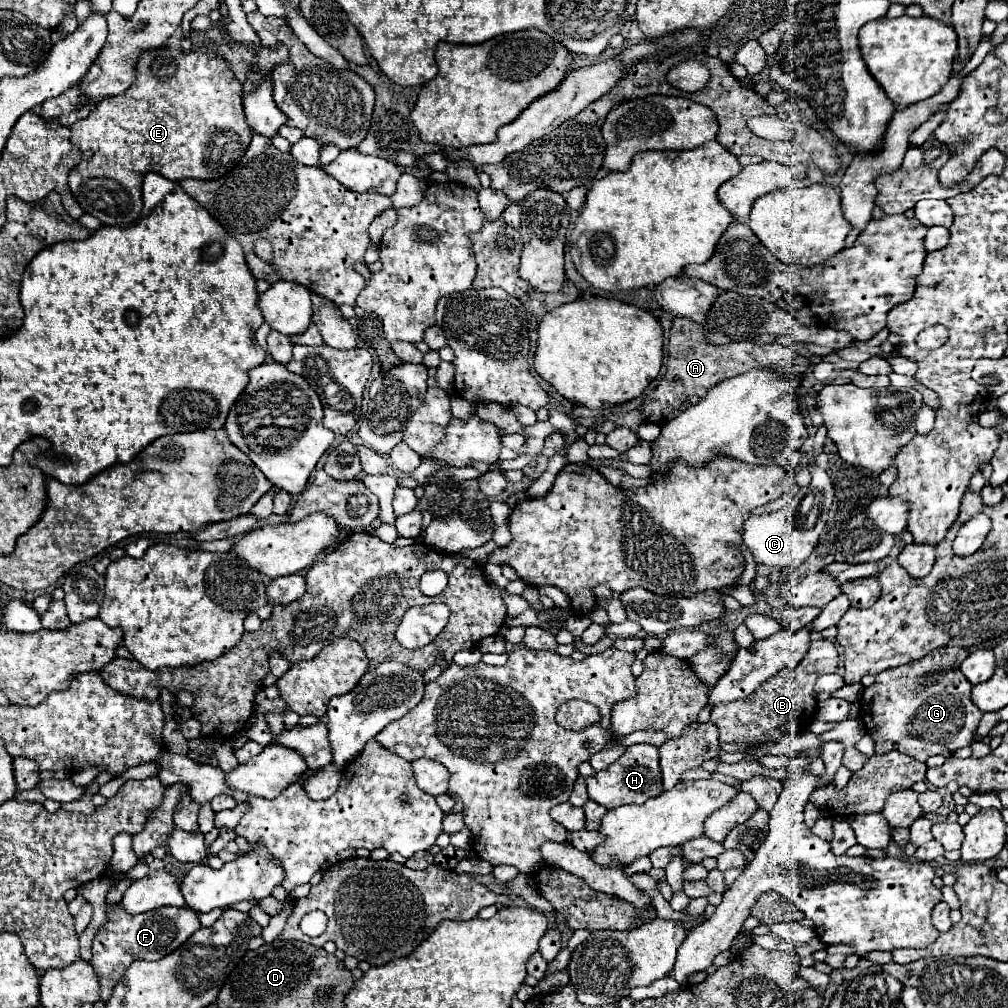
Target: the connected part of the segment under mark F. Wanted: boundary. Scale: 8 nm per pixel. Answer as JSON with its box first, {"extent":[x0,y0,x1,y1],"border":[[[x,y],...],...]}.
{"extent":[90,903,202,1003],"border":[[[122,903],[108,905],[106,907],[108,919],[106,923],[98,929],[94,943],[92,943],[92,961],[90,965],[98,973],[100,979],[100,999],[106,1003],[112,997],[114,985],[120,981],[124,971],[130,967],[132,961],[136,959],[146,959],[146,961],[158,961],[178,949],[192,933],[196,933],[202,925],[198,921],[198,913],[186,907],[162,907],[154,909],[150,913],[140,913],[140,915],[130,915],[124,911]]]}

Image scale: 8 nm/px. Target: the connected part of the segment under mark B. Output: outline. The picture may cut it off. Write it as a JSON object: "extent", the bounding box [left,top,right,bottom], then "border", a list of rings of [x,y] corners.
{"extent":[710,639,838,745],"border":[[[814,639],[806,659],[794,669],[780,669],[778,675],[770,677],[764,685],[760,685],[746,699],[716,705],[710,721],[720,729],[720,743],[744,741],[750,745],[776,743],[782,739],[782,733],[792,729],[806,727],[816,715],[816,699],[814,699],[814,683],[824,673],[836,673],[838,669],[838,651],[836,645],[828,639]]]}

